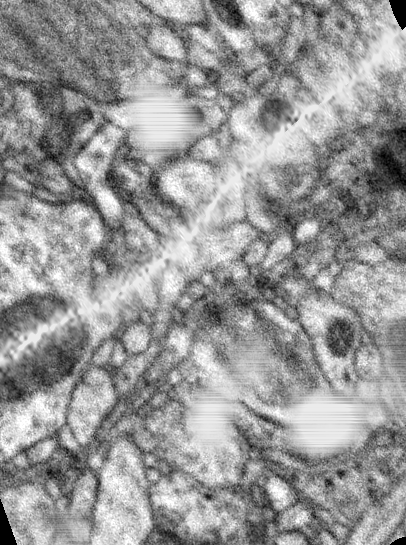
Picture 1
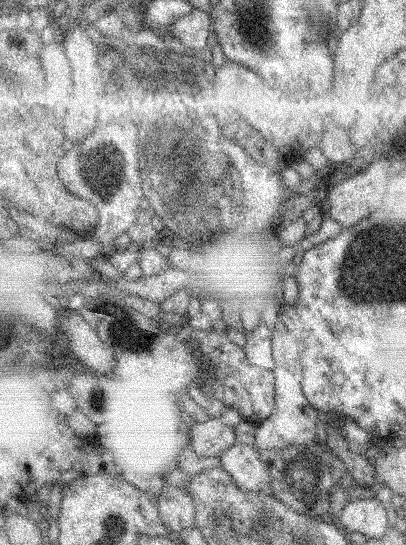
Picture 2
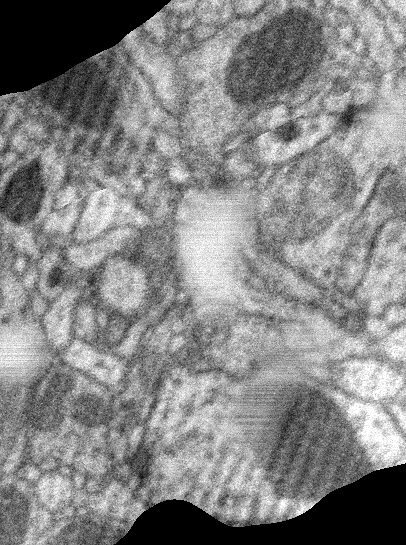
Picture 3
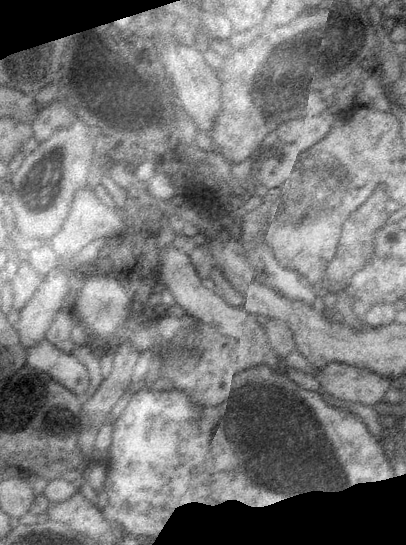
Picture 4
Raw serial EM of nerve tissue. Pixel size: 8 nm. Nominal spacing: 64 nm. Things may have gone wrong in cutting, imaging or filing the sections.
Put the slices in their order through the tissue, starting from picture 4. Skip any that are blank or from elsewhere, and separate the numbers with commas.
4, 3, 1, 2

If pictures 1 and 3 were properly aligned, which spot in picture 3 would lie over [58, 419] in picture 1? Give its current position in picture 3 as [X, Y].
[379, 411]

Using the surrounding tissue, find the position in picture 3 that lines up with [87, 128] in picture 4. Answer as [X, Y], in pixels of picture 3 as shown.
[63, 132]

